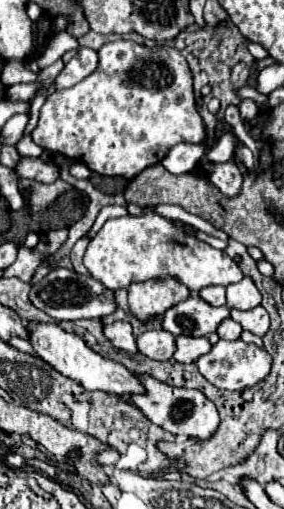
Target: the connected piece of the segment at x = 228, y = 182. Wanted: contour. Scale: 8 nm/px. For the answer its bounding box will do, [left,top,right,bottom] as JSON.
[210,161,242,197]

